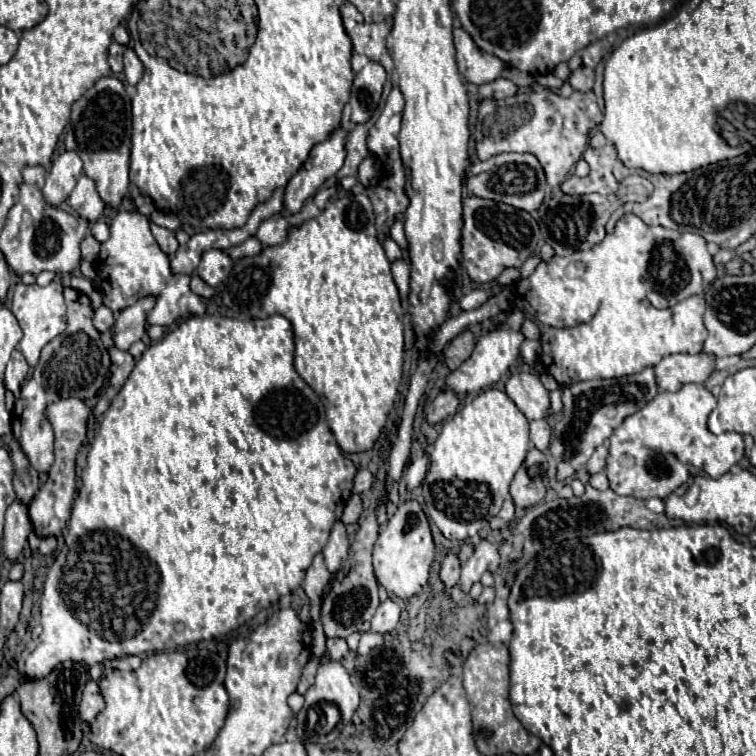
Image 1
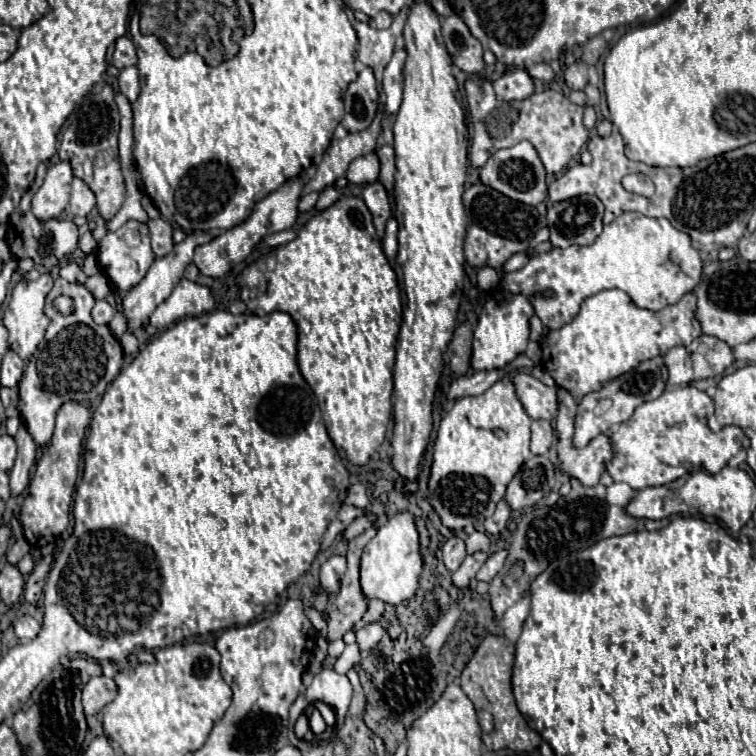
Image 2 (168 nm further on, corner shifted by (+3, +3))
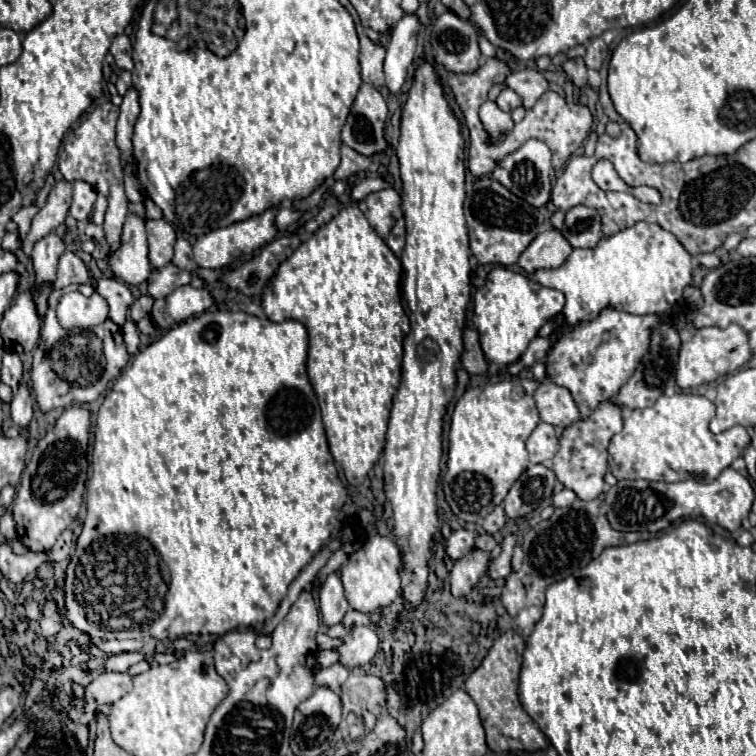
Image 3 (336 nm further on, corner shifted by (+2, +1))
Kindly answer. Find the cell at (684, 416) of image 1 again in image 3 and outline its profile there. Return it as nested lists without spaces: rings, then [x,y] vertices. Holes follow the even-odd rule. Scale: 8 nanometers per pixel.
[[[675,393],[673,397],[661,395],[651,407],[627,411],[627,413],[625,413],[625,421],[623,421],[623,431],[617,433],[617,435],[613,435],[611,441],[609,441],[609,449],[607,449],[607,451],[609,451],[609,469],[611,469],[611,473],[613,473],[617,479],[649,479],[649,481],[663,481],[666,483],[673,483],[671,477],[669,478],[669,474],[675,471],[677,471],[677,473],[689,473],[689,475],[699,477],[699,479],[705,479],[705,481],[717,479],[719,473],[721,473],[723,469],[727,469],[727,467],[743,453],[743,449],[751,443],[751,437],[749,437],[749,433],[745,431],[745,427],[741,427],[741,425],[731,427],[731,429],[727,429],[727,431],[723,431],[723,433],[719,433],[719,435],[713,435],[713,433],[709,431],[709,421],[711,421],[713,417],[715,417],[715,405],[713,405],[707,397],[703,397],[703,395],[689,395],[689,393]]]

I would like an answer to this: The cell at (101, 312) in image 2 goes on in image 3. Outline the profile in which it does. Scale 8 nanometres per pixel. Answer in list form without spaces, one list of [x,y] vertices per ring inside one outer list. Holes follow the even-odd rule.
[[[71,291],[65,293],[57,305],[57,317],[63,329],[73,329],[73,327],[91,329],[103,323],[107,315],[109,315],[109,305],[99,293],[85,297],[79,291]]]

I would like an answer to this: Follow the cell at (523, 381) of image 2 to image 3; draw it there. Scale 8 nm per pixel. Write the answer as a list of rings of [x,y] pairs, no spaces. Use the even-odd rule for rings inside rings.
[[[549,379],[543,381],[535,391],[535,403],[541,415],[541,421],[553,425],[553,427],[569,427],[571,423],[581,419],[581,413],[577,409],[577,403],[573,401],[573,395]]]

